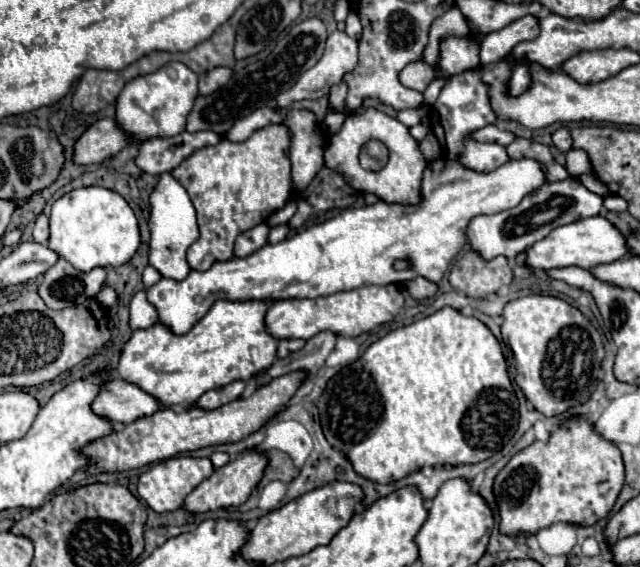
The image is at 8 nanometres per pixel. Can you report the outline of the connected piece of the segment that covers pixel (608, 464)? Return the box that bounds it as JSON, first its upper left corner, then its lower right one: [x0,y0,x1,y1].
[494,417,624,535]

